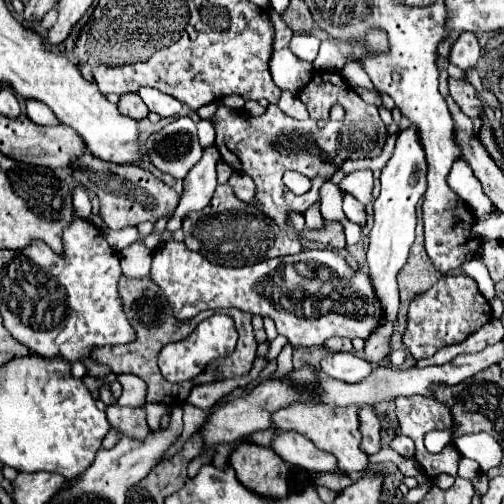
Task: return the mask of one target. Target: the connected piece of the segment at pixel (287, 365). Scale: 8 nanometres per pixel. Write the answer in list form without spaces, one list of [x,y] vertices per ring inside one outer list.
[[[287,344],[287,348],[283,348],[283,352],[279,354],[279,360],[277,360],[277,370],[271,374],[273,378],[277,380],[283,380],[291,374],[293,370],[293,364],[291,364],[291,346]]]

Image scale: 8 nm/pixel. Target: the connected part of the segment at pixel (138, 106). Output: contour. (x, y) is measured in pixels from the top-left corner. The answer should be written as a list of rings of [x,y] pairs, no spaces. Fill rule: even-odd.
[[[123,94],[119,102],[119,110],[123,110],[125,116],[131,116],[135,120],[143,120],[149,114],[147,106],[143,104],[143,100],[137,94]]]

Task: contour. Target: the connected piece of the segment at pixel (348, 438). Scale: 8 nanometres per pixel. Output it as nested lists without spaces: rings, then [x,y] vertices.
[[[291,404],[281,408],[273,416],[273,426],[281,430],[295,430],[307,436],[319,450],[329,452],[337,458],[337,468],[343,474],[365,472],[369,468],[369,456],[361,448],[361,432],[359,432],[359,408],[355,406],[339,406],[331,408],[329,404]]]

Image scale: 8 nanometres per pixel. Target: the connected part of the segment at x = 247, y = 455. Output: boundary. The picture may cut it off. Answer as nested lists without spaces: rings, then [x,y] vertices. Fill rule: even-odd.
[[[239,444],[229,462],[237,474],[237,480],[247,490],[271,500],[289,496],[287,462],[281,460],[281,456],[277,456],[271,448],[257,444]]]

